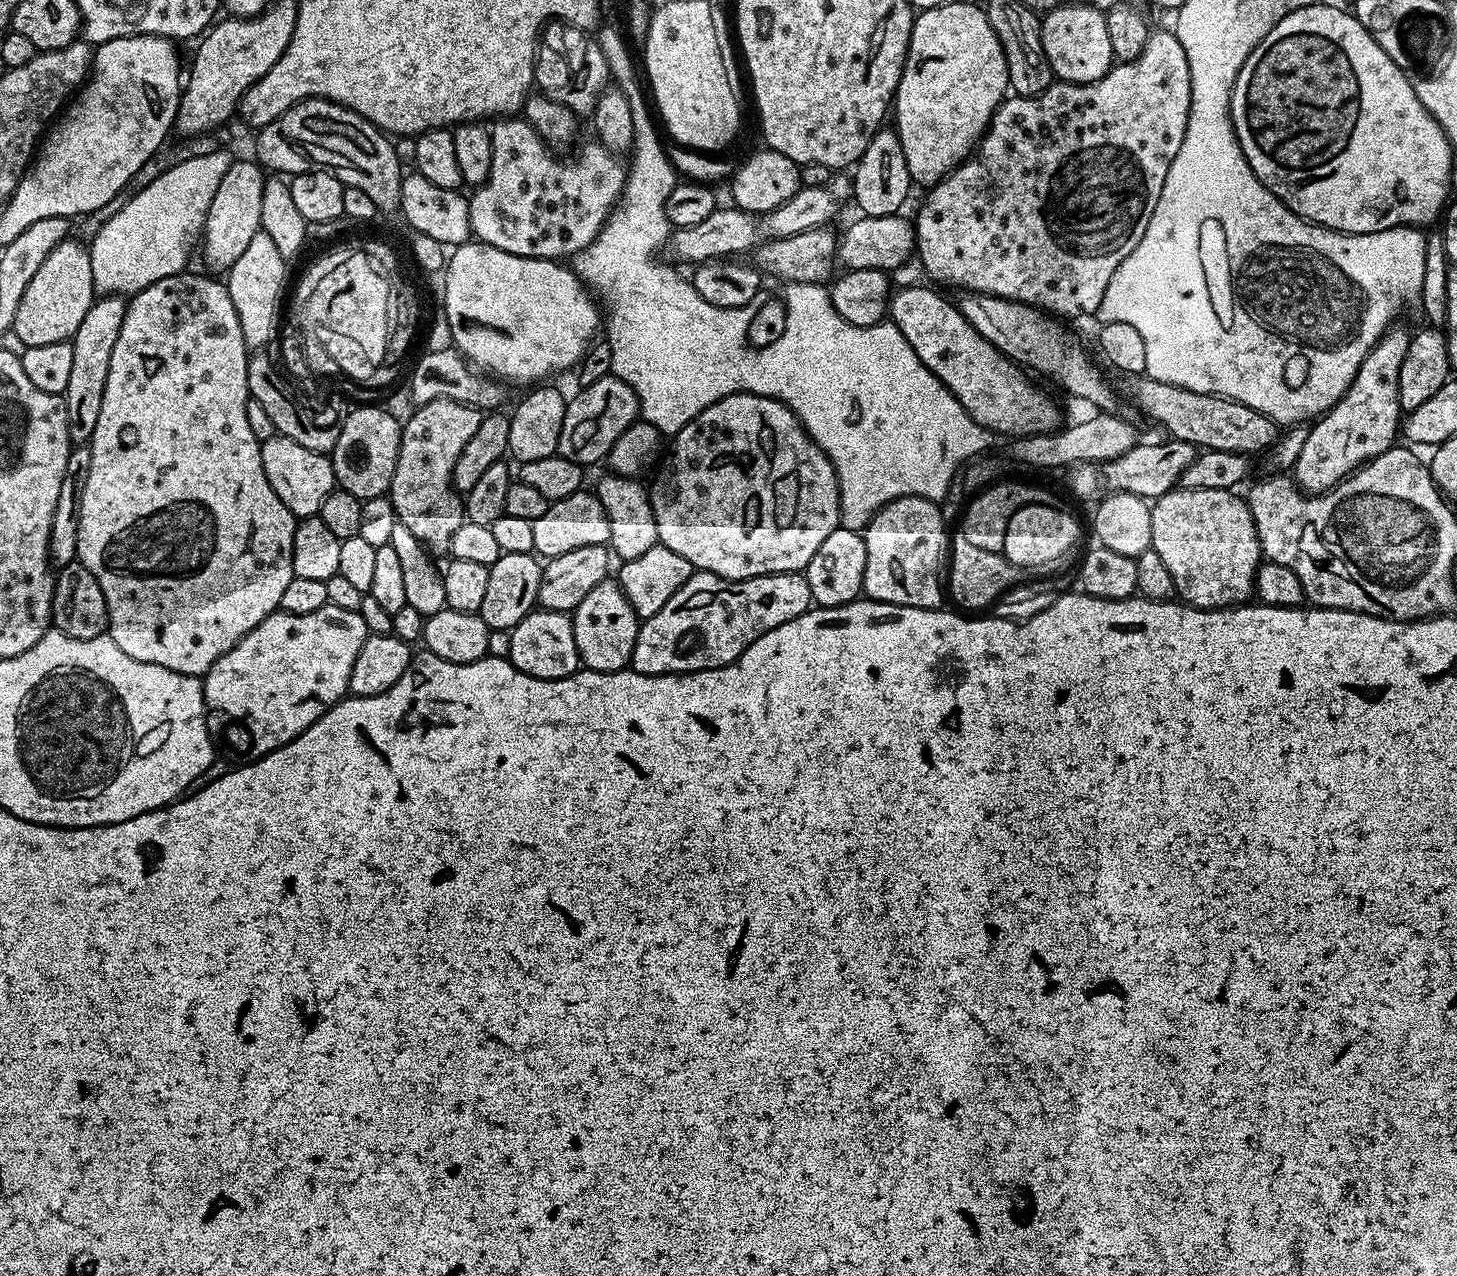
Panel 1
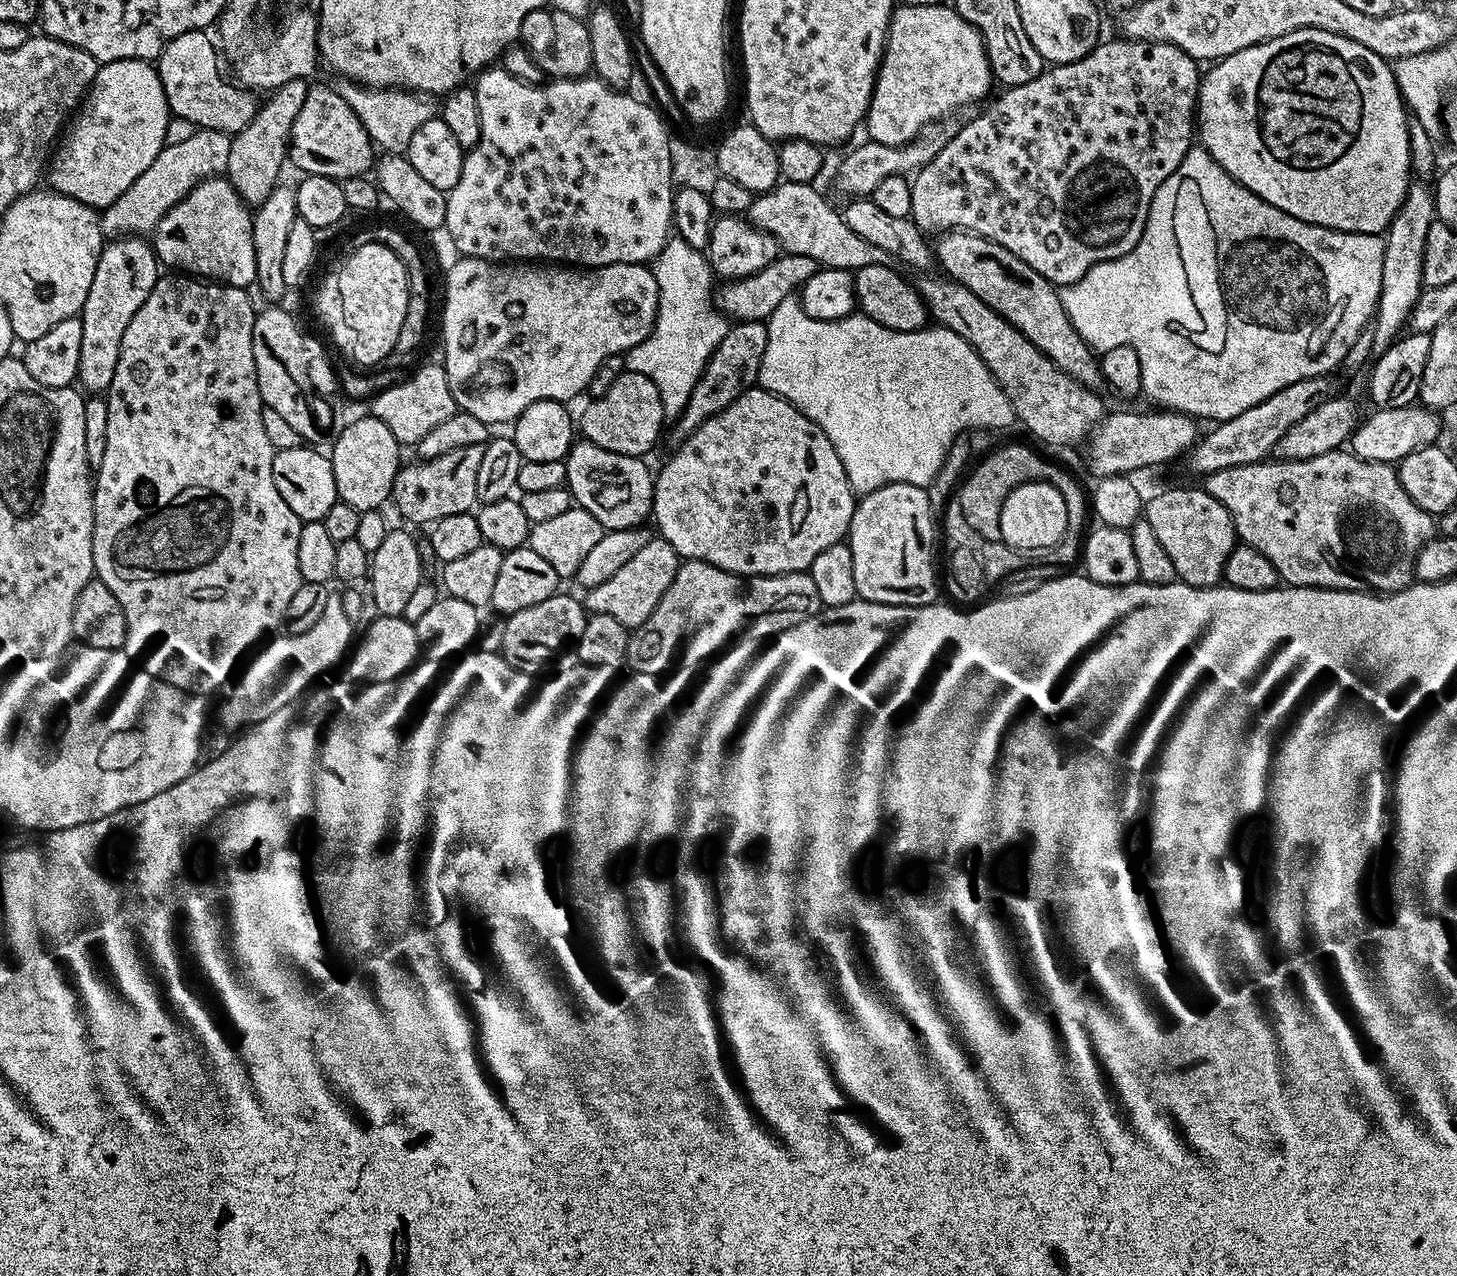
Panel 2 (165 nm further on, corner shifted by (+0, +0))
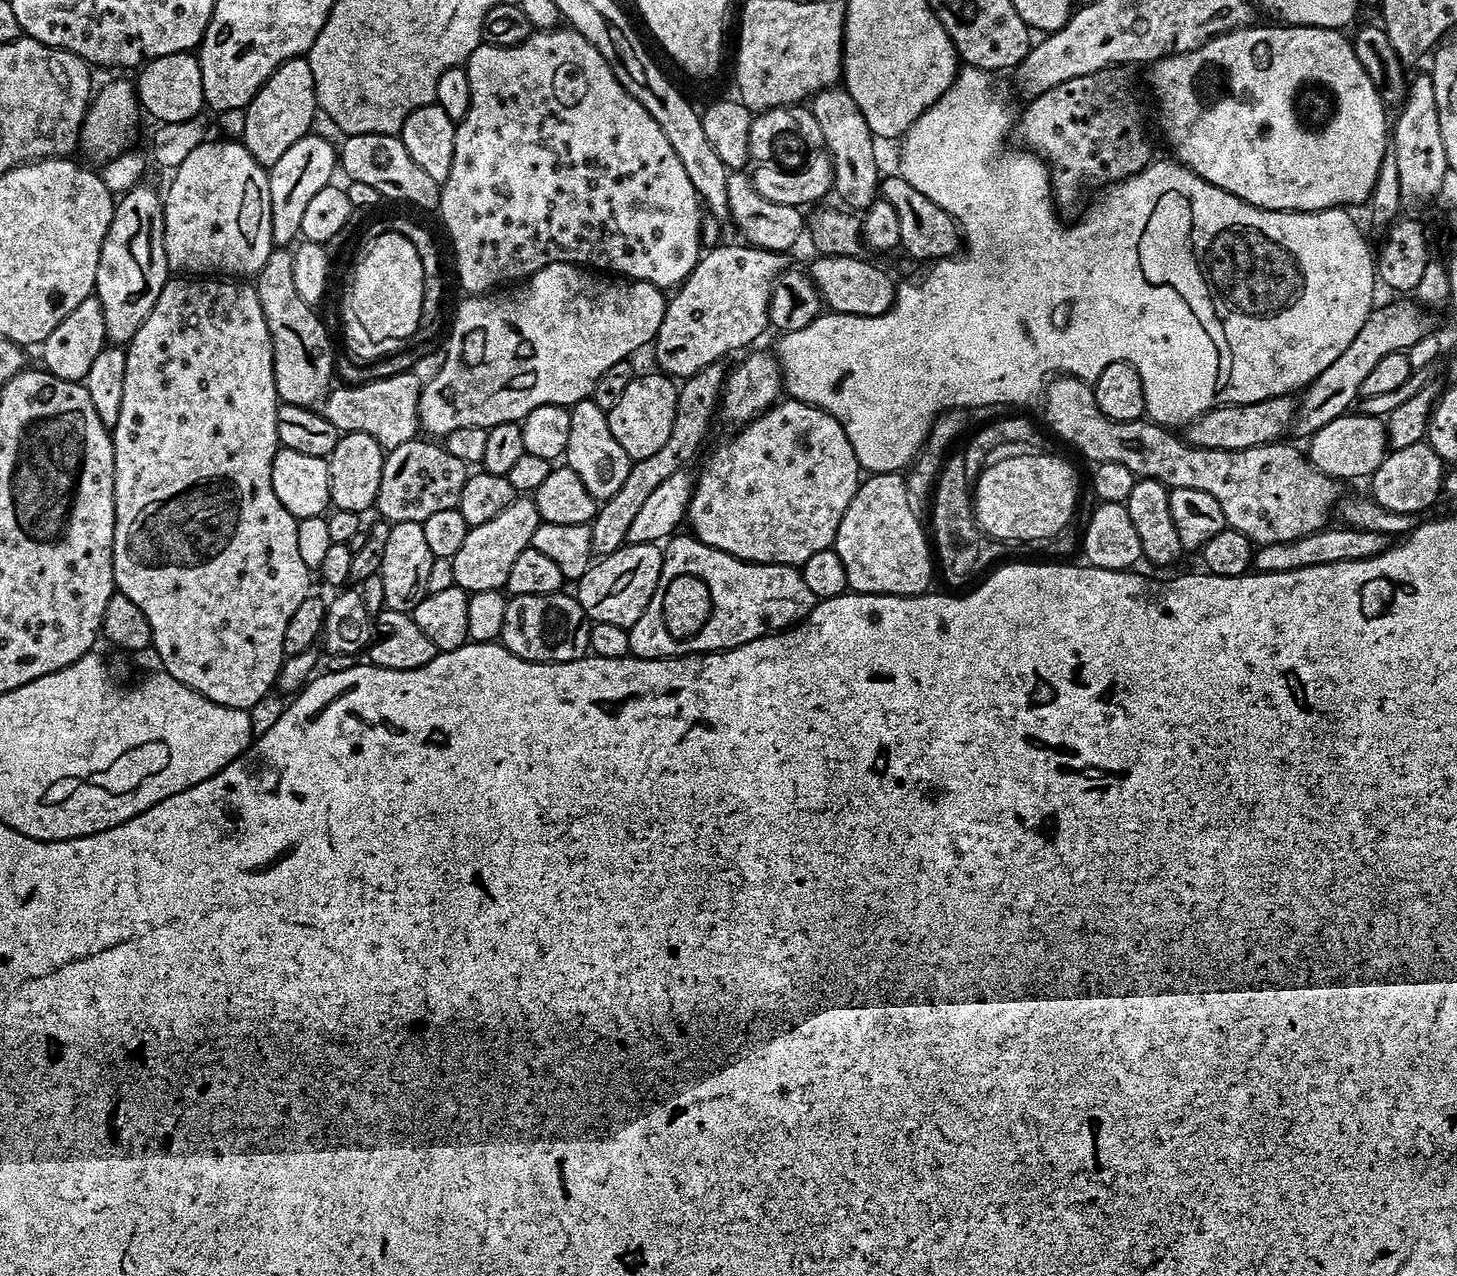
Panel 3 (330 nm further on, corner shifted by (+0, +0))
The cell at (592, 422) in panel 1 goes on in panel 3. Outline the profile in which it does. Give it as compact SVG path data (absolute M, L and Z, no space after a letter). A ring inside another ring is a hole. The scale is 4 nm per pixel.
M651 371L645 376L644 373L637 374L630 386L626 386L622 398L618 398L617 404L607 412L610 434L614 434L618 446L622 446L622 450L626 450L633 461L655 454L665 444L666 438L670 438L670 426L674 426L677 385L673 377Z

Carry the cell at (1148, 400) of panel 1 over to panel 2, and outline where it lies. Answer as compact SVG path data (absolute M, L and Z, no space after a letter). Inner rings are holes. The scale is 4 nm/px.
M953 230L945 232L935 241L936 264L944 267L943 275L956 280L966 290L978 294L986 306L1006 318L1040 352L1045 352L1066 374L1086 387L1096 390L1102 384L1102 373L1097 353L1080 337L1078 330L1070 322L1060 301L1057 285L1052 284L1042 274L1030 270L1022 258L1010 254L1006 246L990 242L973 232Z

